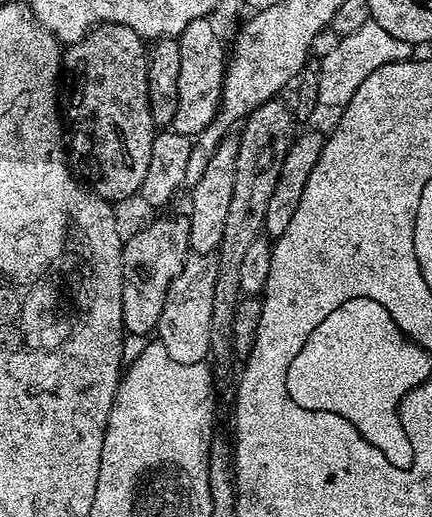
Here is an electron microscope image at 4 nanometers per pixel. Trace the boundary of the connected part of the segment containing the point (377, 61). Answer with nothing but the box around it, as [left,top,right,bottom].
[318,20,411,108]

